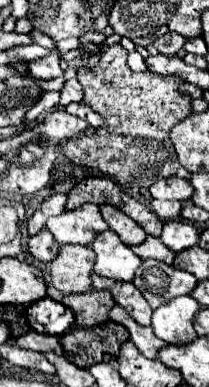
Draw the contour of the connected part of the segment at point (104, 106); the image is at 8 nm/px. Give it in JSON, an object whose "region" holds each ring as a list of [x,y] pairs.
{"region":[[[81,43],[79,47],[83,49],[81,59],[99,55],[99,63],[95,67],[77,67],[77,81],[85,91],[81,103],[103,115],[105,123],[91,137],[65,141],[61,149],[67,159],[101,171],[125,189],[149,187],[159,179],[175,175],[179,171],[179,161],[169,141],[169,129],[191,113],[191,97],[177,91],[177,85],[183,79],[173,75],[155,75],[149,71],[131,71],[127,65],[127,49],[119,43]]]}

